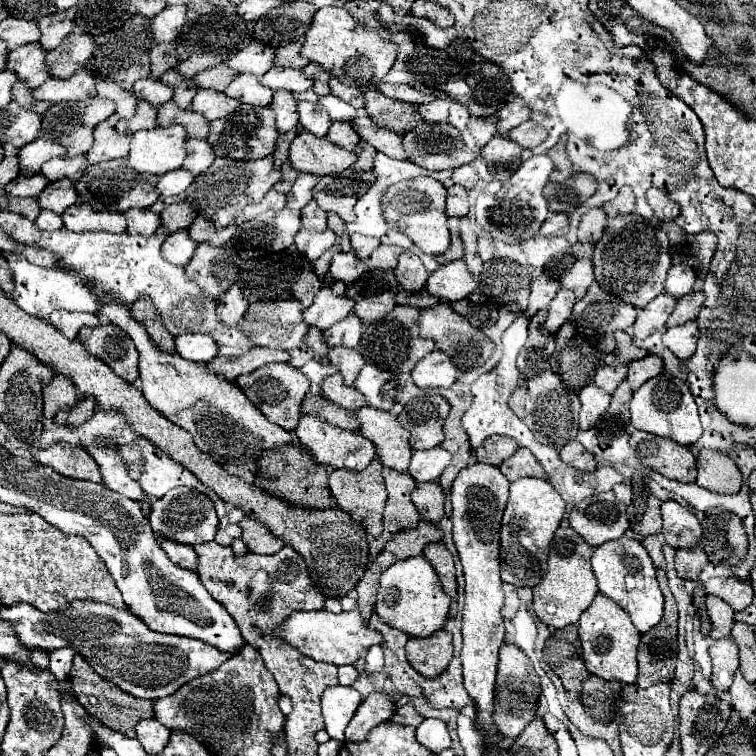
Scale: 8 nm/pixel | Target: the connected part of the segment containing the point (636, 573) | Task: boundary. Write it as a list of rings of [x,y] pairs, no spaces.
[[[620,537],[598,545],[592,555],[592,569],[598,579],[600,593],[616,601],[630,615],[634,627],[640,633],[646,633],[660,623],[664,615],[664,597],[656,581],[656,567],[640,541]]]

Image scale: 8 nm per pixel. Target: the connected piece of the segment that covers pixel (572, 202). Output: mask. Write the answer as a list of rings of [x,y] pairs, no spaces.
[[[576,173],[560,183],[550,181],[544,193],[552,213],[560,213],[560,211],[572,213],[578,205],[582,205],[588,197],[592,197],[596,189],[598,189],[598,183],[590,173]]]

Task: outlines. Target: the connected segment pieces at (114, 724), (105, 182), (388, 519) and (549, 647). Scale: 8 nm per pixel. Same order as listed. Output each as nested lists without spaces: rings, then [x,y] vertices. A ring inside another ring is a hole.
[[[82,655],[74,657],[74,667],[70,671],[70,681],[74,685],[74,695],[78,697],[78,703],[88,709],[90,715],[94,715],[98,721],[102,721],[106,727],[120,731],[128,737],[136,735],[136,723],[142,719],[150,719],[154,717],[154,701],[146,701],[146,699],[136,699],[130,697],[128,693],[120,691],[114,683],[102,679],[98,673],[94,673],[94,669],[88,665],[88,661]]]
[[[114,159],[114,161],[104,161],[98,165],[90,165],[86,175],[76,183],[76,191],[80,201],[90,203],[90,207],[94,207],[96,211],[108,209],[108,211],[128,211],[132,207],[138,209],[148,209],[158,201],[158,183],[160,177],[156,175],[142,175],[138,171],[134,171],[126,159]]]
[[[386,469],[384,479],[386,479],[386,489],[388,489],[388,501],[386,501],[386,509],[384,509],[384,531],[380,537],[376,537],[370,543],[372,557],[376,557],[382,551],[386,541],[396,531],[402,531],[406,527],[414,527],[420,521],[418,509],[410,501],[410,493],[416,489],[414,477],[406,471],[400,473],[400,471]]]
[[[576,625],[552,631],[552,637],[546,641],[546,663],[562,663],[556,675],[562,679],[568,697],[576,699],[582,693],[582,683],[590,677],[582,659]]]

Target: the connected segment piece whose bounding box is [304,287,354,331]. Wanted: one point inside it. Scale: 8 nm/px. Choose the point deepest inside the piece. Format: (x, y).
(327, 308)

